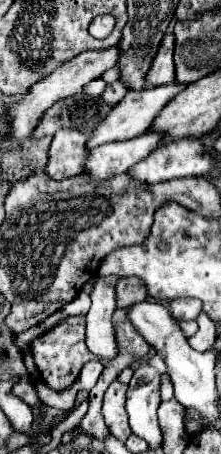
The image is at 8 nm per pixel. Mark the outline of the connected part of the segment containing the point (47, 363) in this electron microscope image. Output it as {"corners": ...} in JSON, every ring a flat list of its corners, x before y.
{"corners":[[83,316,69,318,67,322,55,326,51,332,37,338,31,348,33,348,33,358,35,358,35,364,37,364,43,380,53,390,69,388,77,380,83,364,95,358,85,346,85,318]]}

